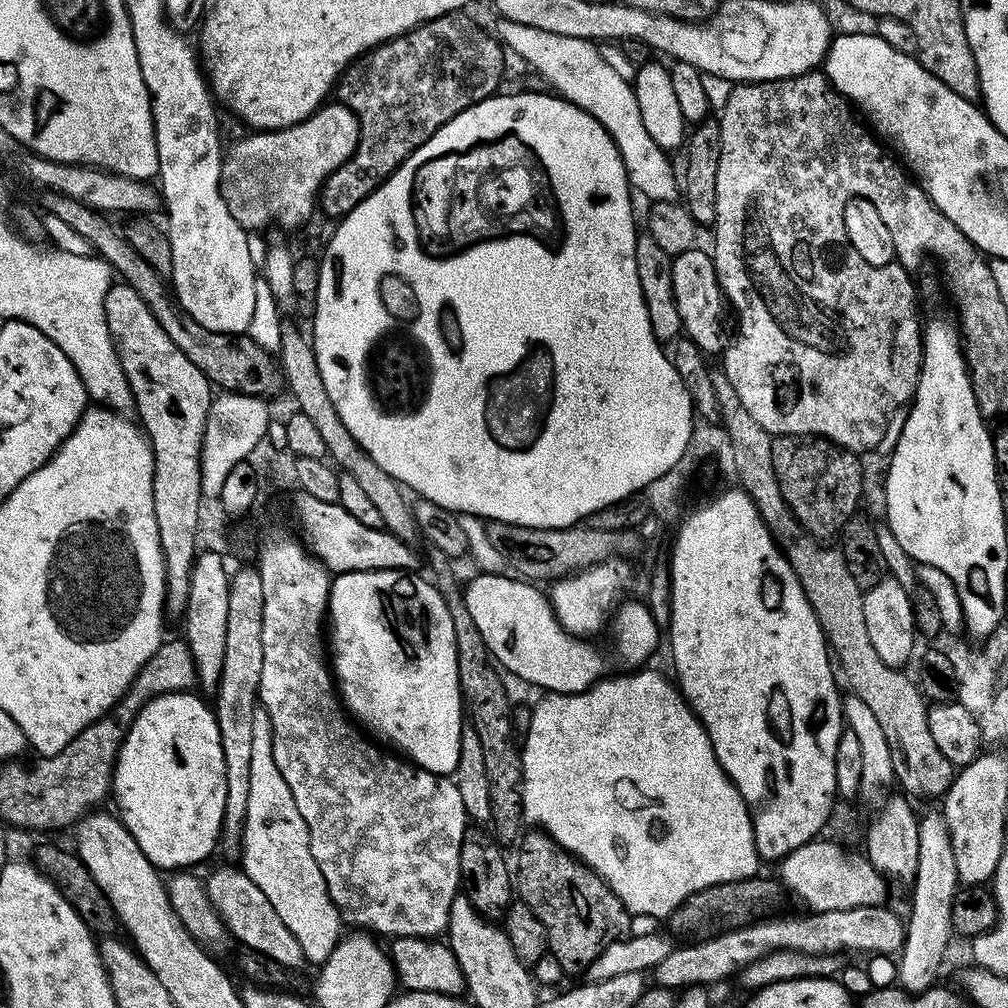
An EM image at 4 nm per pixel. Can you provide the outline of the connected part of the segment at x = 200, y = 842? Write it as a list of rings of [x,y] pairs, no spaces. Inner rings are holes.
[[[191,691],[163,692],[150,703],[144,704],[128,726],[128,733],[120,744],[120,753],[116,759],[116,772],[112,775],[112,792],[114,800],[116,796],[117,806],[120,807],[118,815],[138,842],[138,846],[142,846],[142,854],[146,854],[146,858],[150,858],[150,862],[158,870],[188,870],[193,867],[191,864],[200,864],[212,851],[215,853],[220,839],[222,814],[226,810],[226,761],[223,757],[222,738],[219,736],[216,714],[208,704],[204,705],[198,697],[192,695]]]

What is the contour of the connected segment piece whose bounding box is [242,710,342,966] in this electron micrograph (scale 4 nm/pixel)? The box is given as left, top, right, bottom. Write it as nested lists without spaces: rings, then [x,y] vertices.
[[[263,710],[254,714],[254,738],[251,743],[250,763],[250,802],[246,806],[246,822],[244,823],[244,843],[242,845],[242,871],[270,898],[270,906],[278,910],[278,918],[286,922],[286,928],[294,938],[298,938],[298,946],[302,950],[304,960],[319,966],[330,958],[337,942],[342,938],[340,924],[342,917],[328,893],[326,878],[322,878],[322,870],[318,870],[318,862],[314,862],[314,854],[310,854],[310,834],[302,814],[298,814],[298,802],[294,802],[294,794],[290,794],[290,786],[286,786],[286,778],[274,766],[274,750],[272,749],[272,727],[270,718]]]

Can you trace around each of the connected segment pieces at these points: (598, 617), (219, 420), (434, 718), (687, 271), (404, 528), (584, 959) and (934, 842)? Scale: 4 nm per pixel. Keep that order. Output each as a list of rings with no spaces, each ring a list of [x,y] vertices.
[[[624,558],[604,560],[571,576],[562,576],[551,585],[550,599],[552,609],[561,626],[567,632],[581,638],[592,638],[595,632],[605,631],[610,617],[625,599],[624,591],[632,580],[632,568]]]
[[[224,392],[213,399],[204,431],[204,448],[200,451],[205,497],[219,497],[226,474],[230,474],[234,466],[245,463],[256,443],[265,439],[270,412],[264,404],[267,403],[261,397],[242,392]]]
[[[399,568],[394,570],[370,570],[369,572],[342,572],[331,581],[328,589],[327,619],[330,621],[330,664],[334,669],[334,679],[338,685],[338,692],[342,697],[345,709],[369,733],[377,732],[378,735],[385,736],[390,743],[397,744],[401,748],[399,751],[413,764],[425,768],[427,772],[433,772],[436,776],[451,777],[458,766],[458,754],[462,746],[462,730],[466,723],[466,705],[460,691],[454,618],[450,618],[450,611],[447,609],[442,594],[430,582],[424,582],[420,575]]]
[[[697,246],[691,248],[690,250],[686,250],[682,254],[678,254],[677,256],[672,257],[672,269],[674,270],[674,298],[675,301],[678,302],[678,316],[682,318],[682,332],[687,339],[693,340],[694,343],[700,347],[701,352],[705,354],[711,354],[711,352],[716,352],[716,354],[723,353],[724,349],[728,347],[730,343],[730,328],[728,332],[728,328],[724,325],[724,308],[726,312],[726,301],[724,298],[724,291],[722,290],[722,286],[720,285],[720,278],[716,273],[716,262],[712,259],[711,255],[707,251],[703,252],[703,247]]]
[[[281,323],[278,362],[284,369],[287,389],[290,392],[292,390],[292,396],[296,399],[295,407],[302,414],[306,414],[306,418],[311,418],[314,426],[322,433],[331,463],[337,469],[348,472],[350,478],[355,478],[362,485],[373,505],[382,513],[382,522],[387,531],[393,532],[403,540],[415,541],[418,529],[409,497],[404,497],[405,489],[390,474],[386,474],[386,470],[382,470],[382,466],[378,466],[378,462],[374,462],[374,458],[370,458],[370,454],[366,454],[362,446],[358,446],[354,434],[350,434],[342,418],[338,418],[338,410],[334,410],[334,402],[330,402],[330,394],[326,394],[326,386],[322,386],[322,374],[318,374],[318,362],[312,349],[311,339],[305,333],[304,336],[300,333],[298,325]]]
[[[532,830],[526,836],[519,841],[520,857],[516,862],[514,860],[515,891],[541,920],[546,930],[548,951],[558,958],[562,970],[569,977],[579,972],[580,975],[587,973],[594,958],[614,941],[629,935],[632,916],[628,907],[595,870],[587,868],[547,832]]]
[[[939,811],[923,813],[919,819],[918,870],[912,883],[912,908],[909,918],[906,918],[906,938],[897,961],[897,983],[910,994],[925,992],[935,983],[946,946],[954,936],[953,900],[959,886],[956,855],[948,825]]]

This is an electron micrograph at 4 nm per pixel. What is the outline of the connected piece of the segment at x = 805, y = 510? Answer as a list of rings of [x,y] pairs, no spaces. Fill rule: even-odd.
[[[773,436],[772,457],[782,498],[786,498],[794,518],[818,541],[839,537],[844,523],[857,515],[856,503],[858,506],[862,500],[864,478],[859,455],[819,438]]]

